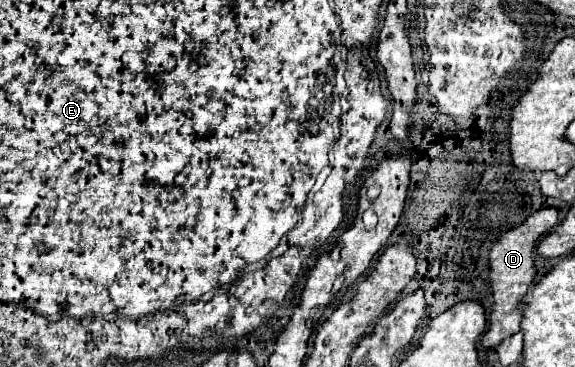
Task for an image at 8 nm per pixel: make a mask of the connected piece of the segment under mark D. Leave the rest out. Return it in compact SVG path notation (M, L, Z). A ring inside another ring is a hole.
M541 208L533 212L521 226L505 232L505 236L493 246L491 256L489 256L489 266L491 266L491 286L493 286L493 312L489 316L489 328L481 338L481 344L485 348L495 348L499 346L505 338L513 336L515 332L521 330L521 300L525 298L525 292L533 288L533 280L537 276L535 268L535 254L537 254L537 244L541 236L545 236L555 224L559 222L559 208Z

